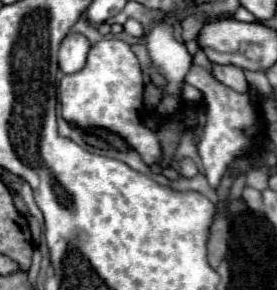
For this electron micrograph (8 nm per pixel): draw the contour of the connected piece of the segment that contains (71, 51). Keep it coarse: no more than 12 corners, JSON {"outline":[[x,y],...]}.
{"outline":[[66,34],[58,64],[74,74],[86,64],[90,42],[84,34]]}

